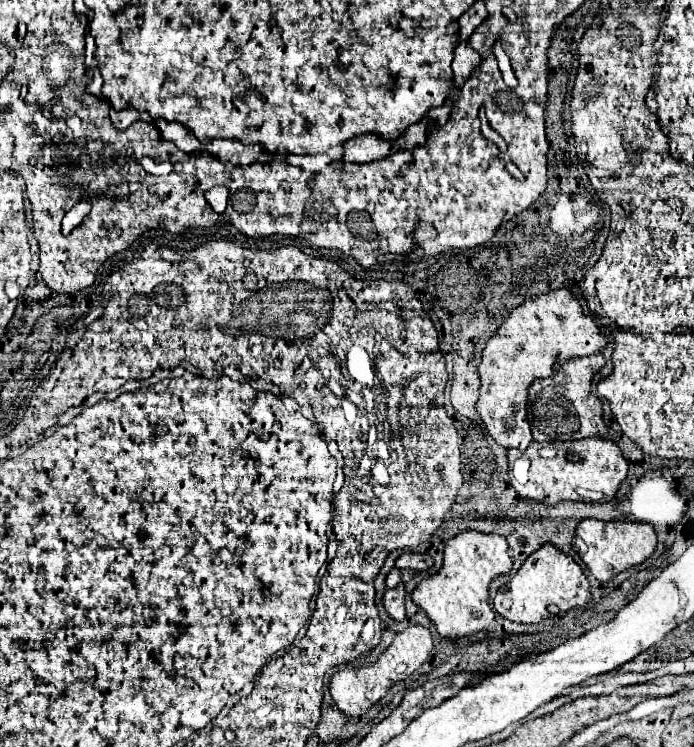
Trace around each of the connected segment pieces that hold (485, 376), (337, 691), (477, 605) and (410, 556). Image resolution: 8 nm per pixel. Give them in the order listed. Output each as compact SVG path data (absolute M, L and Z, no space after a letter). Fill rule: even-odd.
M568 290L544 294L540 298L526 300L518 306L488 340L480 370L480 398L476 410L486 424L486 432L504 448L526 450L532 442L530 422L526 418L528 388L538 378L550 378L560 364L578 356L598 354L606 346L606 338L600 334L596 322L580 308L578 298Z
M412 624L394 638L394 642L386 648L386 652L378 658L376 664L362 666L362 668L344 668L344 670L336 672L330 680L330 694L332 694L338 710L350 718L358 718L358 716L366 714L376 702L380 702L386 696L386 692L394 684L412 676L430 658L432 648L434 648L434 644L432 644L432 636L430 636L428 628Z
M462 532L448 540L442 568L438 574L428 576L416 586L412 600L436 624L438 634L450 642L458 642L460 638L478 632L492 632L496 628L496 614L488 604L488 586L496 576L508 574L510 570L512 558L508 554L508 542L504 536Z
M404 552L398 560L396 560L396 568L398 570L416 570L416 572L424 572L430 570L434 566L432 558L428 554L418 554L418 552Z

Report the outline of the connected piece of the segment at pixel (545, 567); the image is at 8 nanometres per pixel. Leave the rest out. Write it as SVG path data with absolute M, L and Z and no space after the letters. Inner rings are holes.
M546 544L538 552L534 552L522 564L516 576L496 594L494 610L512 622L538 624L544 618L554 618L554 612L550 612L550 606L558 606L566 614L572 608L586 606L590 600L592 600L592 590L582 568L570 556Z

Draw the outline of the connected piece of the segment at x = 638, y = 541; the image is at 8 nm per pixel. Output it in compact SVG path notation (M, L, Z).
M584 520L576 530L576 550L594 578L602 584L610 582L616 574L642 564L656 550L656 534L650 524L640 522L600 522Z

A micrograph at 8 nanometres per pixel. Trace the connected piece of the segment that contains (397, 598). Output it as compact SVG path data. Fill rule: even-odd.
M400 584L394 590L386 590L386 594L384 594L384 608L390 614L390 618L394 618L396 622L404 620L404 616L406 616L406 610L404 610L404 594L406 594L404 584Z

